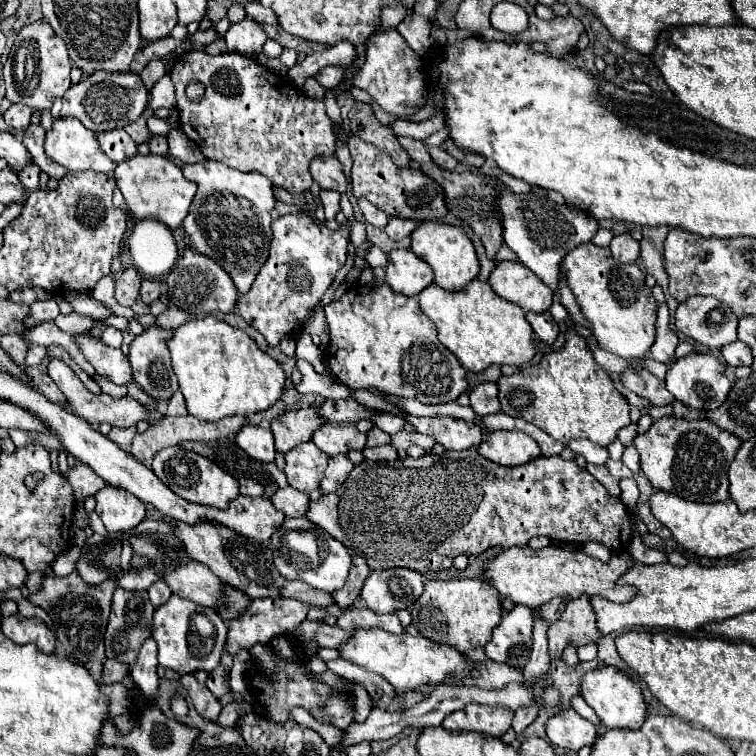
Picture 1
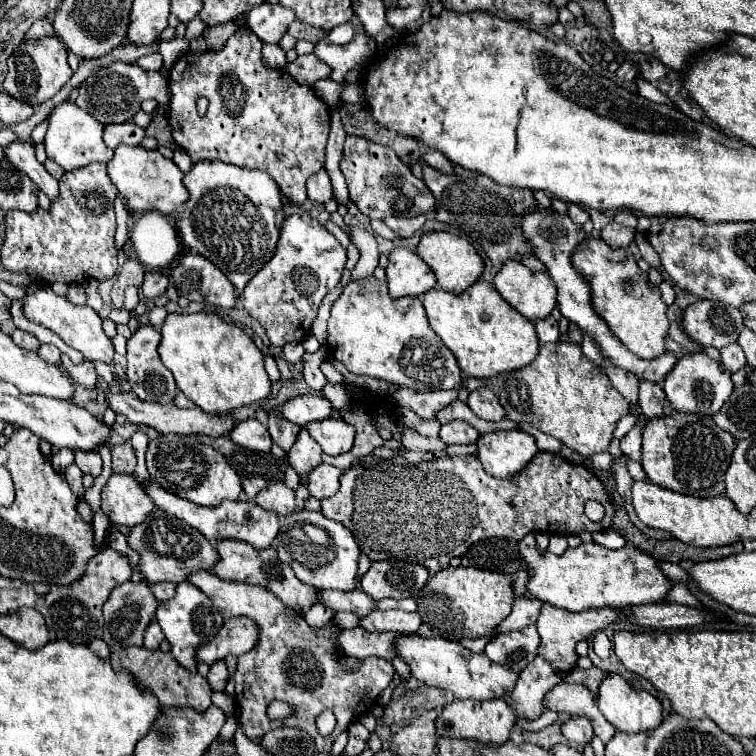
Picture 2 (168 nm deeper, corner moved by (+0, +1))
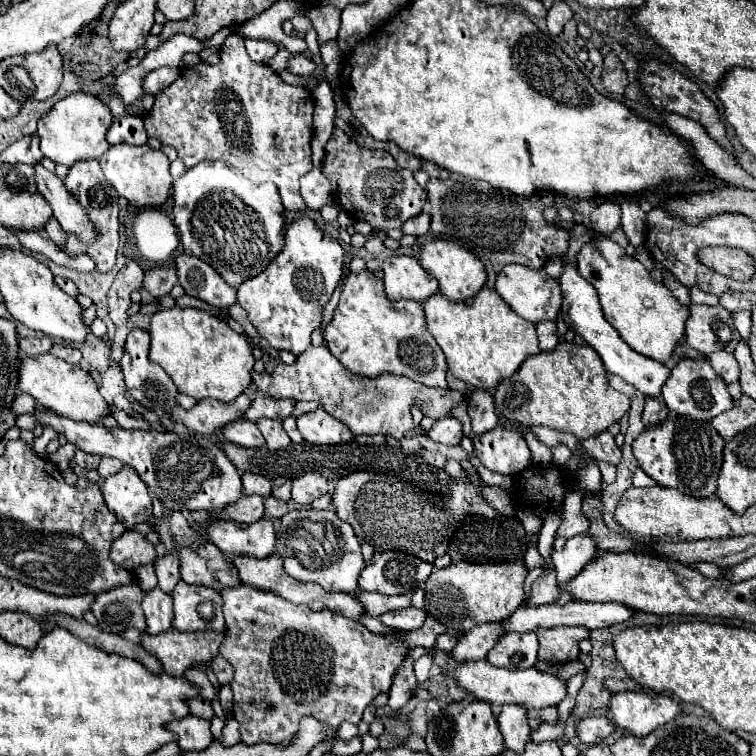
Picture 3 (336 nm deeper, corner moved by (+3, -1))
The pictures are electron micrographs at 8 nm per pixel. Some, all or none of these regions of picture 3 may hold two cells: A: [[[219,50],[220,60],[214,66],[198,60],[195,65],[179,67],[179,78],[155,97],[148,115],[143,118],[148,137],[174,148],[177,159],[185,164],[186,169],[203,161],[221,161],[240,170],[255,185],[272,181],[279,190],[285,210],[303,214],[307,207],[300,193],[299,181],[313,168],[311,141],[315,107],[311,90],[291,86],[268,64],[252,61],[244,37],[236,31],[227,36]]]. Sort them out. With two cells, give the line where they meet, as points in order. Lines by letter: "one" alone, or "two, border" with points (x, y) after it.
A: one

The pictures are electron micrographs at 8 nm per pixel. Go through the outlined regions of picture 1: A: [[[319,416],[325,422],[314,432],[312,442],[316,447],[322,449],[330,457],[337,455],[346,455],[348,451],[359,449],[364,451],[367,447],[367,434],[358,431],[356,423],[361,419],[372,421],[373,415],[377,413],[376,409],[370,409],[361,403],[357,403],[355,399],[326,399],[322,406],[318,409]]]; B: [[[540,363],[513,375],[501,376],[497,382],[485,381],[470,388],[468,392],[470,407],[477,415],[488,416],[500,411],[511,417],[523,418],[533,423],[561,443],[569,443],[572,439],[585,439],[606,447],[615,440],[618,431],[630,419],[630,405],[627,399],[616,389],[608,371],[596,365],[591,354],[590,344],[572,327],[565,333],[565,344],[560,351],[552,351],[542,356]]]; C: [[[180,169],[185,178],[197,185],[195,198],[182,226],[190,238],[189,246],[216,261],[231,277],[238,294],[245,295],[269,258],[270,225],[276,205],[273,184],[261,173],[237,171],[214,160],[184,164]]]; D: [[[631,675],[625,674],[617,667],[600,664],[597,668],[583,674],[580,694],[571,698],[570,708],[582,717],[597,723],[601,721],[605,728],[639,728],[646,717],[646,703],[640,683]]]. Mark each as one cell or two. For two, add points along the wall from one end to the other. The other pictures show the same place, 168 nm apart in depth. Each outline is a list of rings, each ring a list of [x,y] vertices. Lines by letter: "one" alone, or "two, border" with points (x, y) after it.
A: two, border (325, 421), (336, 423), (353, 422), (355, 424)
B: two, border (496, 382), (497, 396), (500, 410)
C: one
D: two, border (580, 694), (584, 702), (599, 718)

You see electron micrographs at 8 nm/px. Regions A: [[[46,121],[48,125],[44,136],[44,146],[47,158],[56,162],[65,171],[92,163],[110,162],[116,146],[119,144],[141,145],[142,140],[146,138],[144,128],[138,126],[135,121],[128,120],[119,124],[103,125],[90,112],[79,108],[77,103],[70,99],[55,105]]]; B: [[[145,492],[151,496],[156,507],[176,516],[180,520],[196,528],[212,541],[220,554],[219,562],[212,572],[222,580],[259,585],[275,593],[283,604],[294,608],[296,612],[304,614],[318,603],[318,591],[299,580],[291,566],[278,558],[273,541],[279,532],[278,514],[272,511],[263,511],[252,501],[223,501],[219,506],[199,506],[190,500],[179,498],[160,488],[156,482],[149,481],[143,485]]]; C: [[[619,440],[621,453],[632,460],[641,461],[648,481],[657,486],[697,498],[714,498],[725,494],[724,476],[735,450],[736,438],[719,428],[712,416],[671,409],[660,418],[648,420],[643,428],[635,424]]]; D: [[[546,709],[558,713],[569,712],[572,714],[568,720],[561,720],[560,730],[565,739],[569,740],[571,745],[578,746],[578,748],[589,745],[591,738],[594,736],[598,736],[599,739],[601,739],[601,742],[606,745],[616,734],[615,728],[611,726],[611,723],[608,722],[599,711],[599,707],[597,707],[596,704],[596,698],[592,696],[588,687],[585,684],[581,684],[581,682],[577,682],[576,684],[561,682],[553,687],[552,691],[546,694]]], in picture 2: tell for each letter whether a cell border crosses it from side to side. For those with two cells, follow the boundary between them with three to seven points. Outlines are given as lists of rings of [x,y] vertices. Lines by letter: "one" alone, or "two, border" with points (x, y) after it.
A: two, border (104, 125), (102, 139), (113, 150)
B: two, border (214, 543), (217, 540), (228, 538), (239, 539), (257, 549), (271, 547)
C: two, border (642, 428), (642, 444), (640, 460)
D: two, border (572, 714), (584, 715), (591, 723), (594, 735)

